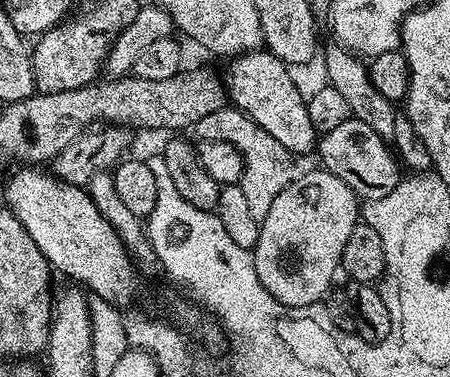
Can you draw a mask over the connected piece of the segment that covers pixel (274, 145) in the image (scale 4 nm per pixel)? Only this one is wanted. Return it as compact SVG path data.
M225 105L201 117L197 127L198 130L207 131L203 132L206 138L229 141L229 145L233 145L242 153L243 175L239 178L237 186L241 189L241 193L245 193L249 213L263 220L265 213L269 213L269 208L277 198L277 193L281 193L281 189L285 189L291 184L292 179L296 178L296 156L292 155L289 149L285 149L281 141L275 140L270 133L265 133L265 129L257 121L250 119L245 112L238 111L234 105Z

